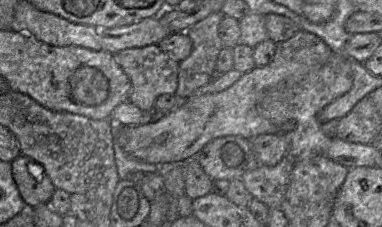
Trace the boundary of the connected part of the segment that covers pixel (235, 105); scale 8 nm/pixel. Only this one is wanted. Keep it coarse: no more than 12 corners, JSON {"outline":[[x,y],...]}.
{"outline":[[299,30],[226,90],[120,126],[130,156],[162,166],[237,135],[286,134],[258,111],[281,82],[301,81],[332,50]]}

